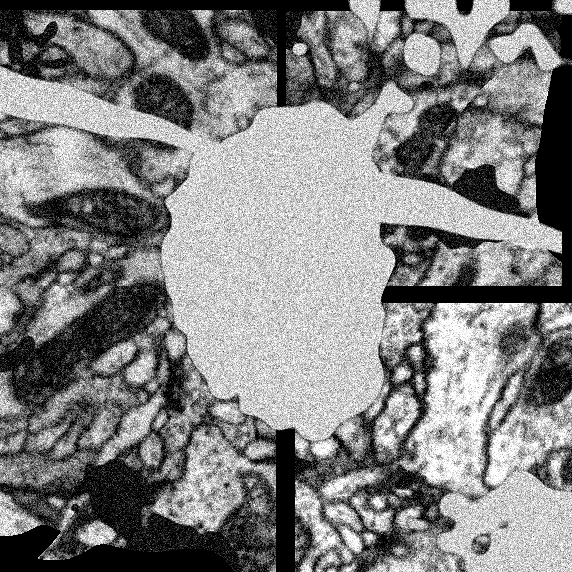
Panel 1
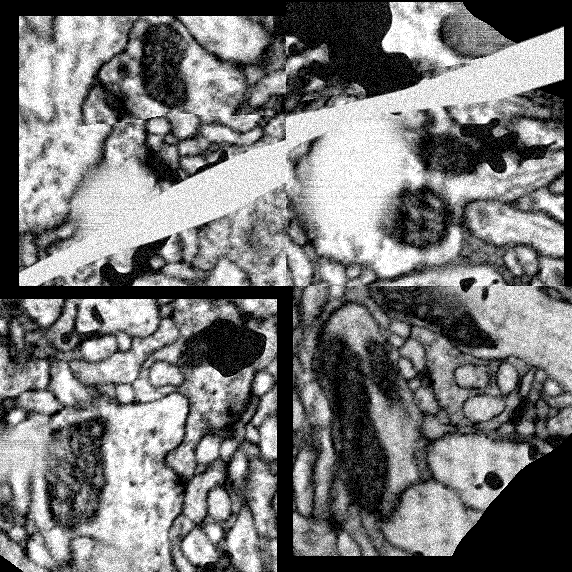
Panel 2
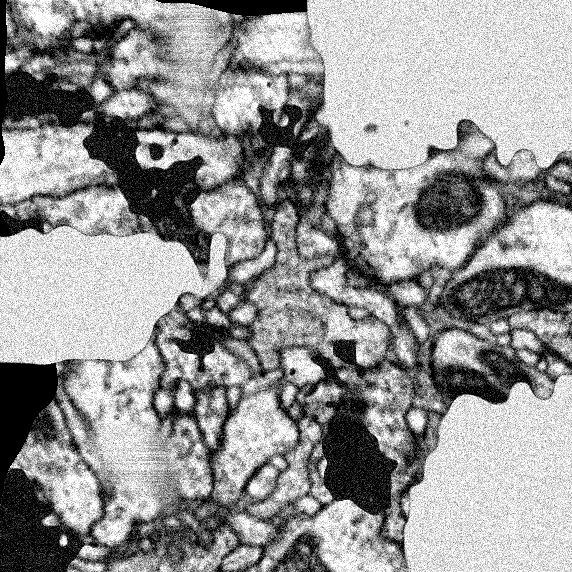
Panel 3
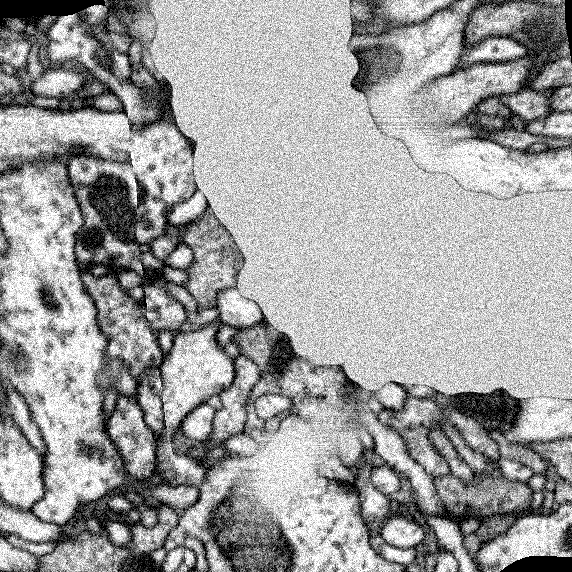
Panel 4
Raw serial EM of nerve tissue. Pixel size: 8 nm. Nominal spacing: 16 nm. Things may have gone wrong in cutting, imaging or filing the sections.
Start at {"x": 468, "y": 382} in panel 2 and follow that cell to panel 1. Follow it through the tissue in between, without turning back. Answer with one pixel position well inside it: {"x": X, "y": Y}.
{"x": 15, "y": 245}

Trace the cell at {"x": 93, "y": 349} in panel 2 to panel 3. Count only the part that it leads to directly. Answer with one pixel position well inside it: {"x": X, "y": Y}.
{"x": 260, "y": 486}

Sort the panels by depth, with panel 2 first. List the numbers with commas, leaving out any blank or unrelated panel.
2, 3, 4, 1

